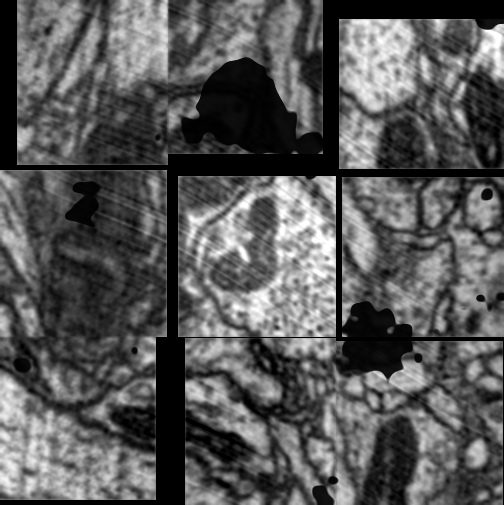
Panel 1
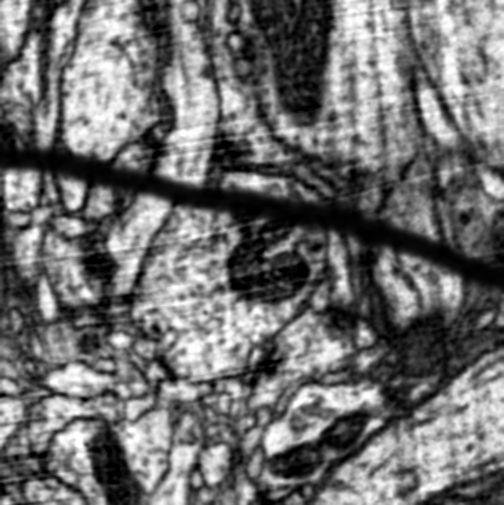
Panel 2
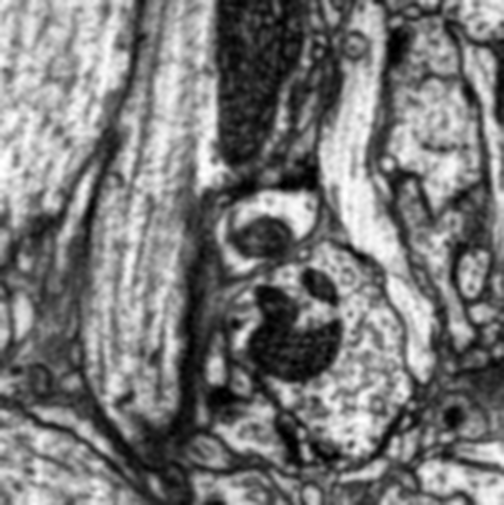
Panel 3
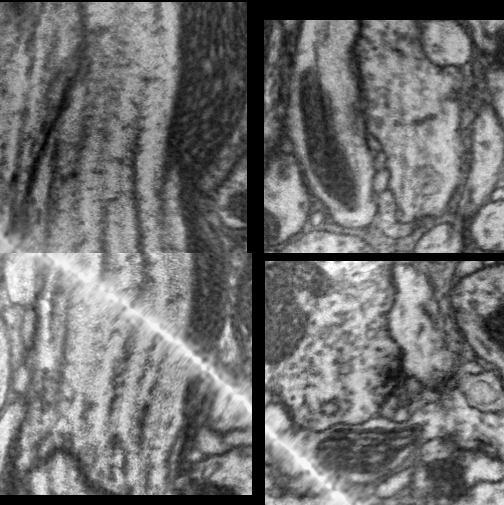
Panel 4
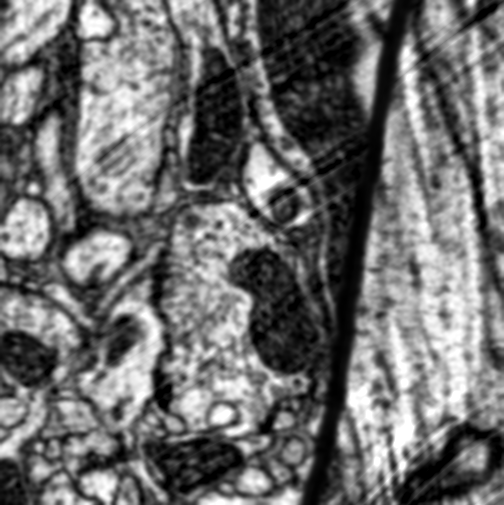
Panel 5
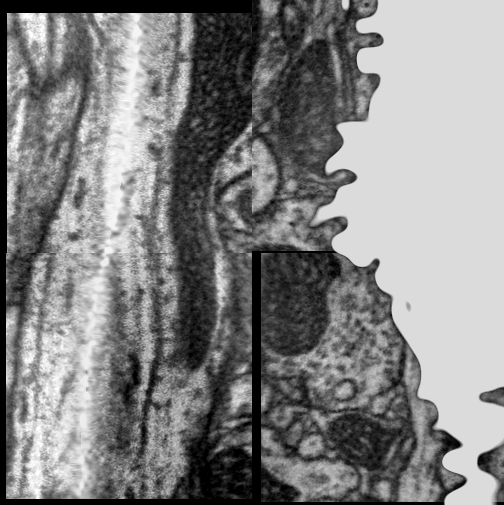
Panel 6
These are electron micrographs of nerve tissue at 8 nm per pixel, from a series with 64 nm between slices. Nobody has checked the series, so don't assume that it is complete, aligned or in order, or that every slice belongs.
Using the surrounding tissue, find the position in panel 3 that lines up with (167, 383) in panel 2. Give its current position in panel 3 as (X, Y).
(380, 451)

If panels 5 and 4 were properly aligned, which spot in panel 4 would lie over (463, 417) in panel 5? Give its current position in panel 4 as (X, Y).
(63, 447)

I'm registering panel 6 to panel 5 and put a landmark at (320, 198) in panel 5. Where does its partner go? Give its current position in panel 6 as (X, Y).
(209, 201)

